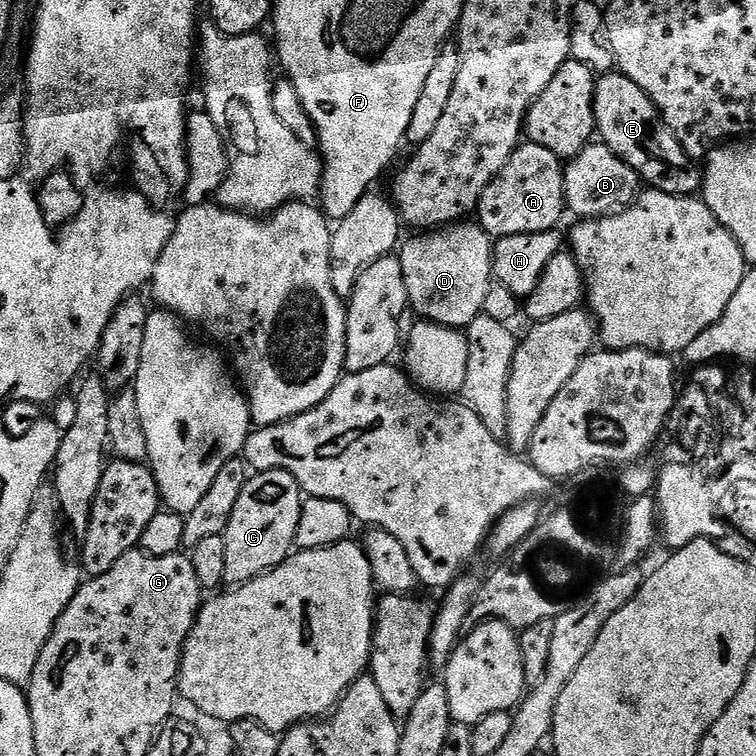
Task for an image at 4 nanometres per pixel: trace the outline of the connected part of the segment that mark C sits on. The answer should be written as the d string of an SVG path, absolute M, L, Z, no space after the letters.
M270 470L249 475L223 535L226 542L225 585L250 582L292 555L300 525L301 503L298 482L288 472Z

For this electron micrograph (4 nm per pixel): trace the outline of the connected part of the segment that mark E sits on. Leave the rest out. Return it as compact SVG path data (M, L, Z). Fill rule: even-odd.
M611 71L597 79L594 90L594 118L599 139L610 151L618 154L622 162L629 164L649 189L665 192L671 196L696 196L702 188L701 169L691 156L684 153L684 147L678 142L676 135L661 121L660 113L650 102L648 95L637 84L621 76L619 71Z

